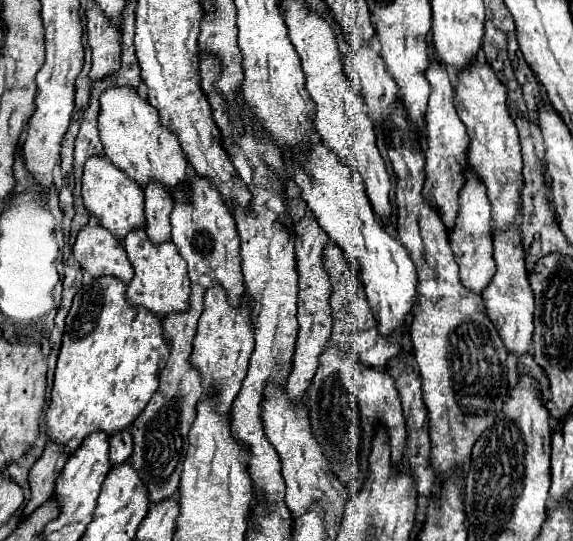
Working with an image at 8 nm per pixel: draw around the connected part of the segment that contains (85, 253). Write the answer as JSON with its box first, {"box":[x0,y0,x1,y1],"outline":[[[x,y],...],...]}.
{"box":[74,224,134,284],"outline":[[[86,224],[74,242],[74,258],[92,276],[118,276],[126,284],[134,276],[134,268],[126,256],[124,246],[104,226]]]}

